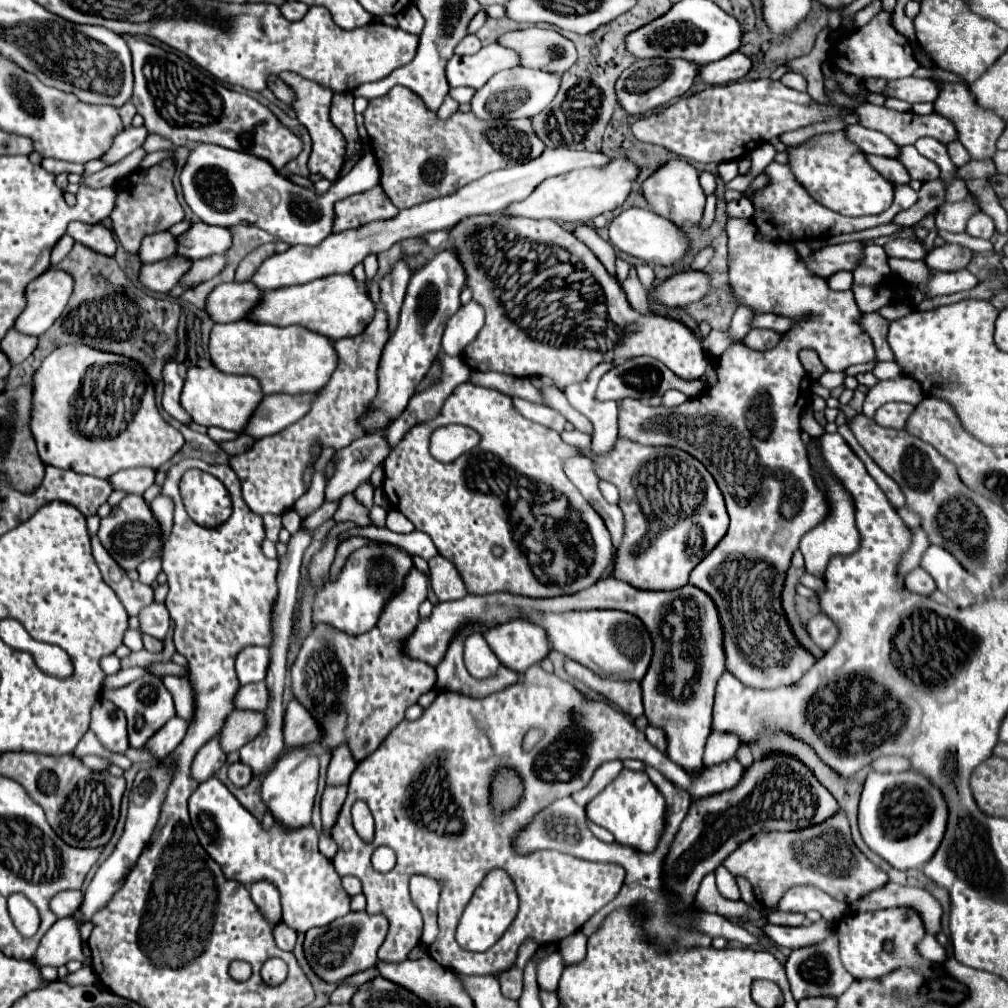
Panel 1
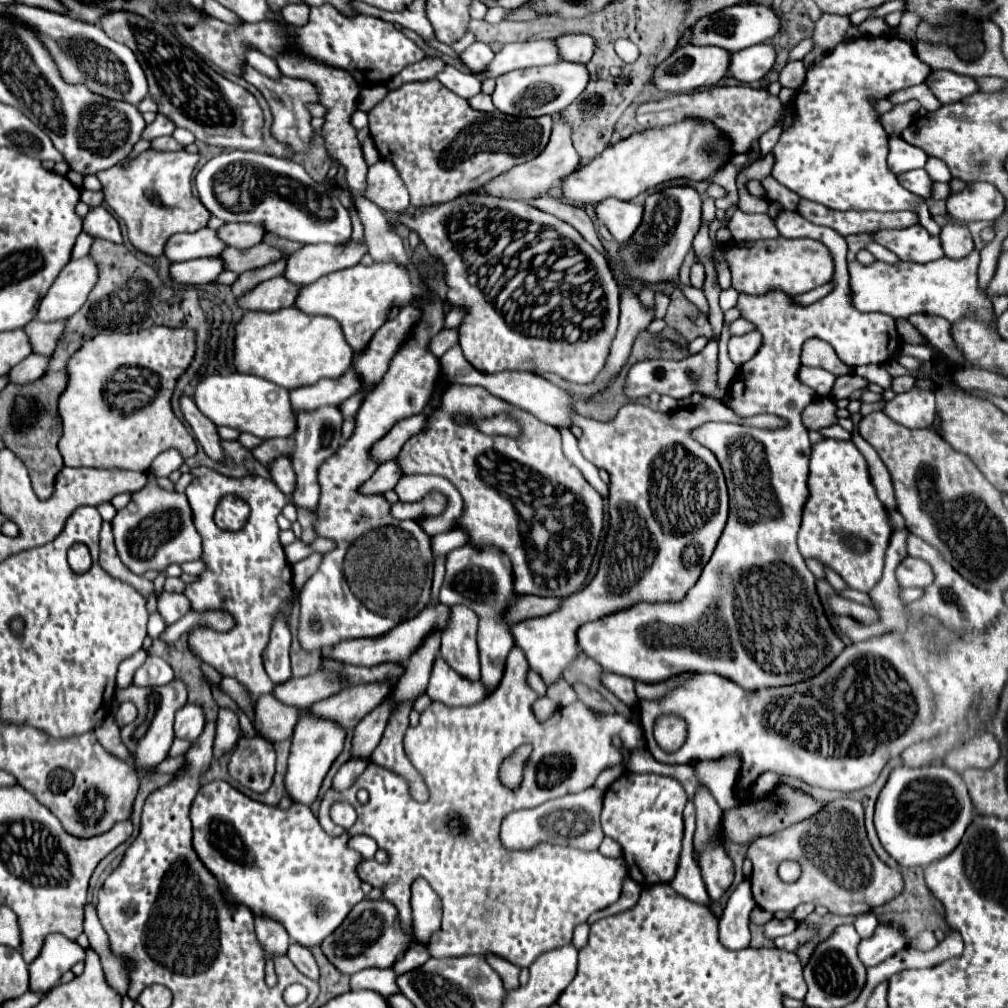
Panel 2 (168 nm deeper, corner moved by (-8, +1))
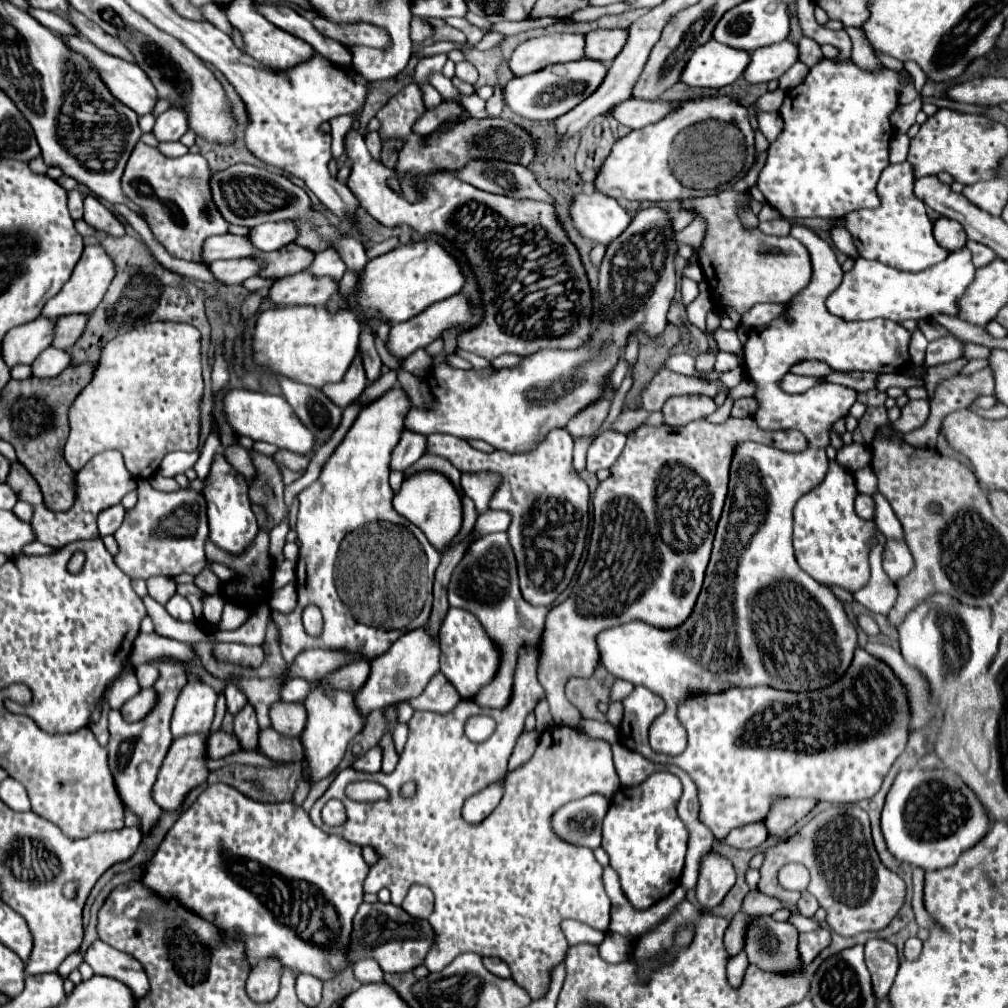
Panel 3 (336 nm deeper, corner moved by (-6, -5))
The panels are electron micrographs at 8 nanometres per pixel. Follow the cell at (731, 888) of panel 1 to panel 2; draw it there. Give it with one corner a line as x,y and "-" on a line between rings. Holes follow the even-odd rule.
744,879
730,895
724,915
720,917
720,941
728,949
750,947
750,911
756,901
750,891
750,881

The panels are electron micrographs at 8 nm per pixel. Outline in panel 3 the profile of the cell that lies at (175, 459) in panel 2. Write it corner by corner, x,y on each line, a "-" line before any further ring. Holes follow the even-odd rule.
182,451
170,453
170,455
166,455
166,457
162,459
158,473
160,473
162,477
174,477
174,475
178,475
178,473
188,471
188,469
196,463
196,459
198,459
198,451
192,451
192,453
182,453

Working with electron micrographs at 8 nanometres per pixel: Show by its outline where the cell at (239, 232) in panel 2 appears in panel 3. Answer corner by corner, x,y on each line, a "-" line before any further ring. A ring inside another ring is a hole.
292,221
288,223
262,223
254,229
248,231
246,239
250,239
250,243
260,249
260,251
274,251
280,249
288,243
292,243
296,239
296,225

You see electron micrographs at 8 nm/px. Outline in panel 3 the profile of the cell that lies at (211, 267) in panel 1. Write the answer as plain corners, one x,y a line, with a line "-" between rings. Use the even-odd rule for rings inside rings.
290,243
286,247
280,247
276,251
268,251
268,253
254,251
254,255
250,255
250,257
262,259
262,263
266,263
266,267
262,267
262,273
274,273
274,275
260,275
260,277
280,279
280,277
304,271
312,263
314,253
296,243

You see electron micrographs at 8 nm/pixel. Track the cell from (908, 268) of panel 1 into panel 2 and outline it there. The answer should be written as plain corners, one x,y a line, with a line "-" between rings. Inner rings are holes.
870,241
864,249
870,251
878,261
886,261
886,263
896,263
896,261
898,261
898,257
894,257
892,253
888,253
882,245
878,245
878,243
874,243
874,241

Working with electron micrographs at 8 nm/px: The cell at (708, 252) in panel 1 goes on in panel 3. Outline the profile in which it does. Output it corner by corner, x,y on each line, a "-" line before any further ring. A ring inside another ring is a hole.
682,279
682,287
680,287
680,291
682,291
682,303
684,305
688,305
690,301
694,301
694,297
698,295
698,283
696,281
692,281
692,279

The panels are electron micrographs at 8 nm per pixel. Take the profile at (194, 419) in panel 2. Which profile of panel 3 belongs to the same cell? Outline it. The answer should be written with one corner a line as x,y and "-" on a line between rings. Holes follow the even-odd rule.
216,453
212,461
212,469
206,477
206,485
200,493
208,505
206,511
208,511
208,525
210,525
210,541
226,549
228,553
242,553
244,547
256,537
258,531
258,523
248,499
246,479
242,479
242,475
238,475
238,471
230,467
230,463
222,453

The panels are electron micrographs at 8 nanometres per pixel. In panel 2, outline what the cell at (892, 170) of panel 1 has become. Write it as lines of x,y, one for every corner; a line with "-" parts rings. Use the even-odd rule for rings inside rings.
916,169
916,171
908,171
904,175
900,175
900,185
906,187
908,191
912,191
914,195
920,195
924,199
932,197
932,185
934,181
928,177
928,173
924,169

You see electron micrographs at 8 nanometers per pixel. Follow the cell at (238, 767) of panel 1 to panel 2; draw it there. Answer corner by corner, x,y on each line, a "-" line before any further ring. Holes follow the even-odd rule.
240,735
236,749
230,757
228,769
238,783
256,793
264,793
272,785
274,763
276,755
270,741
258,735
256,737

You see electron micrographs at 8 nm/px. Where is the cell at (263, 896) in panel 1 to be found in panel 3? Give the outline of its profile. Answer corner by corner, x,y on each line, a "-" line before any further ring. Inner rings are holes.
262,959
262,963
256,963
246,983
248,995
256,1003
272,1001
278,993
280,971
282,971
282,965
278,963
278,959

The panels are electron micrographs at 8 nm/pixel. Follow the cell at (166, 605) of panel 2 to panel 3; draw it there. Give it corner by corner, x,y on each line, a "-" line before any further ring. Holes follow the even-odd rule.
174,595
170,597
170,601
166,603
166,611
180,621
194,621
194,613
192,613
192,605
182,597
182,595

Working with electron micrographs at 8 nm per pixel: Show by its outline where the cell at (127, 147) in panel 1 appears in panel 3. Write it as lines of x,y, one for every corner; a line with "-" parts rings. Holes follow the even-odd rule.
168,109
166,113
162,113
156,119
156,125
152,129
152,135
158,141
178,141
184,133
188,131
188,121
186,121
186,113
182,109

